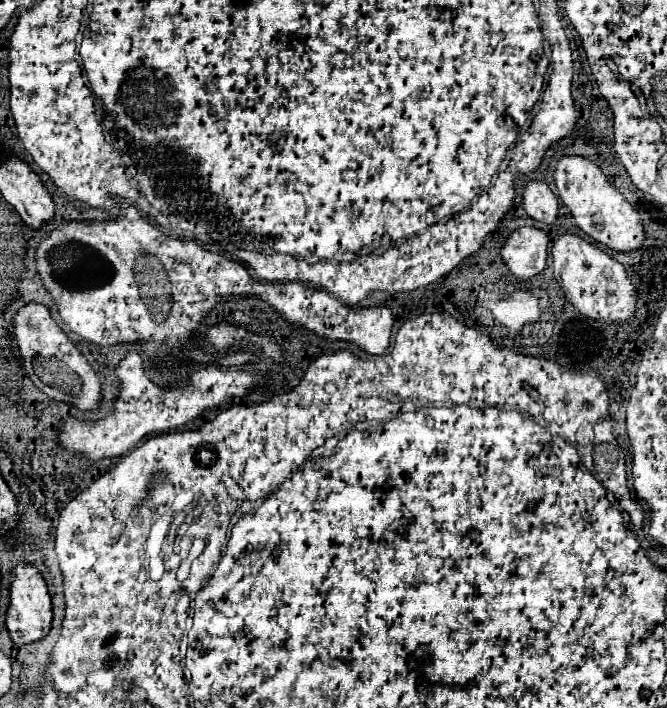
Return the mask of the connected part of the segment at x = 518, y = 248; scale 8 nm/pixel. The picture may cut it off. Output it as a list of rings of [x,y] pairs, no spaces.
[[[524,226],[514,230],[504,246],[500,248],[500,256],[506,266],[516,274],[518,282],[524,282],[546,268],[548,260],[548,234],[534,226]]]

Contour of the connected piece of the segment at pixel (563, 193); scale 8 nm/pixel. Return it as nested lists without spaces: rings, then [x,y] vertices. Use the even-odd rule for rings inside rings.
[[[562,156],[554,170],[558,196],[574,216],[576,224],[596,242],[614,250],[634,250],[644,242],[644,228],[638,212],[624,200],[624,196],[608,182],[602,170],[584,156]]]

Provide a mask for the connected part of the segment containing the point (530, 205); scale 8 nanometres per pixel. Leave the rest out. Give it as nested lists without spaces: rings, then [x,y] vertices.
[[[528,180],[522,192],[522,206],[526,214],[542,224],[554,224],[558,216],[558,200],[554,192],[540,180]]]

